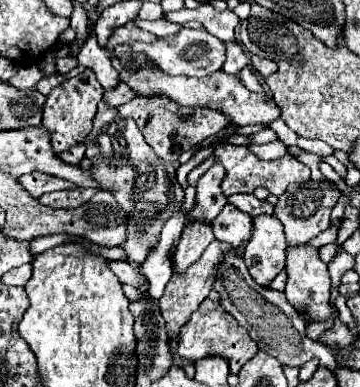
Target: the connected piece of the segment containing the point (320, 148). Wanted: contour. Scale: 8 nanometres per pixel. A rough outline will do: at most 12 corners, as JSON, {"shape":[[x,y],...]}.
{"shape":[[299,138],[297,146],[325,156],[333,148],[323,140]]}

